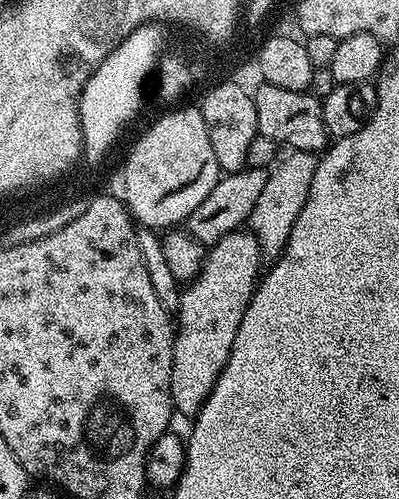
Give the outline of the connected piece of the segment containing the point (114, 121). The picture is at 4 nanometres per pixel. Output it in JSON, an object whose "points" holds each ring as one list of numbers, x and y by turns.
{"points":[[156,23,140,25,130,35,126,35,126,39,90,75,90,79,84,85,84,90,80,92,80,126,84,140,82,153,111,154,114,149,112,144,119,139,124,124,139,111,140,104,144,101,144,88,148,85,148,76,151,78,157,72,162,61,160,44,163,43,164,37,160,34,160,29,161,26]]}

